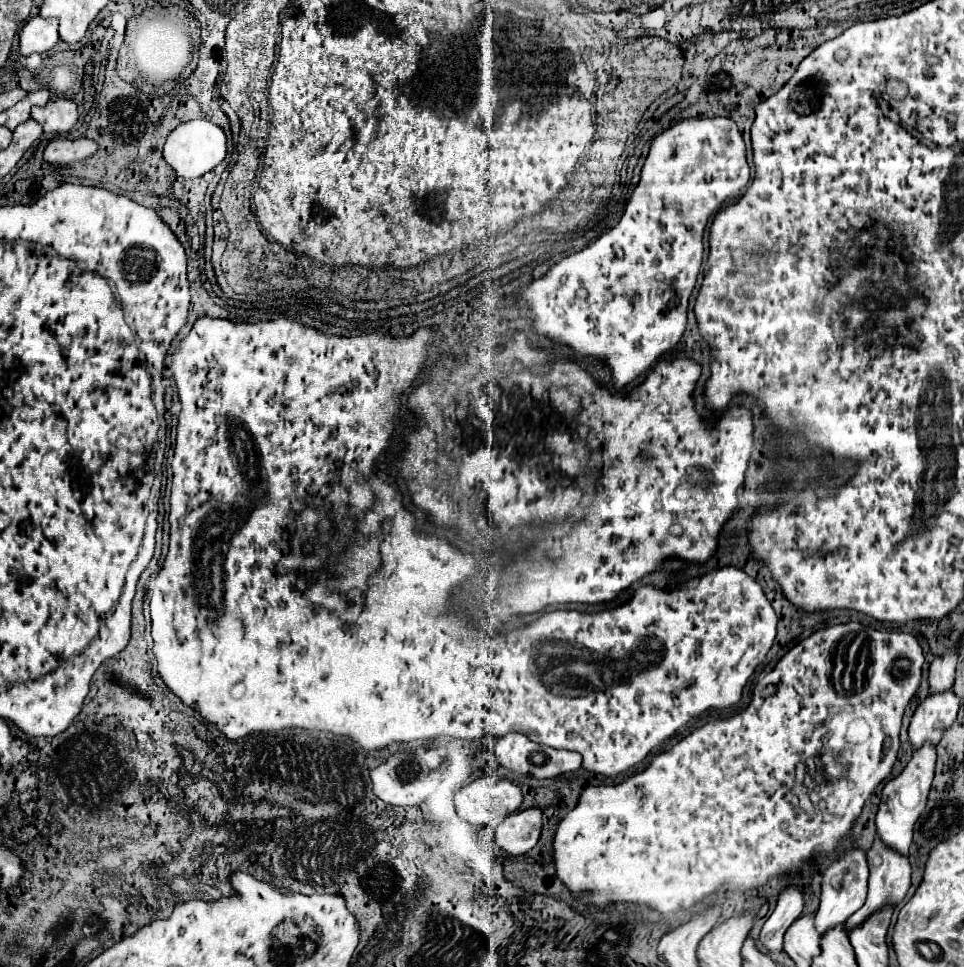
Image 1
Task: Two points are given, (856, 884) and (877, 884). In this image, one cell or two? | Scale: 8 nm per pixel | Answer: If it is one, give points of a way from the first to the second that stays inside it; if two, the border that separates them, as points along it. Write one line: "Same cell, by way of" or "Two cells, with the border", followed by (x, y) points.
Two cells, with the border (844, 924), (858, 909), (862, 908), (867, 899), (869, 865), (866, 854)

